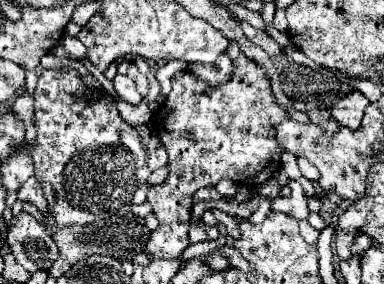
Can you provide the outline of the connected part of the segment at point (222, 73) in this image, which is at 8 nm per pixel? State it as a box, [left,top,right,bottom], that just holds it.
[192,54,232,86]

